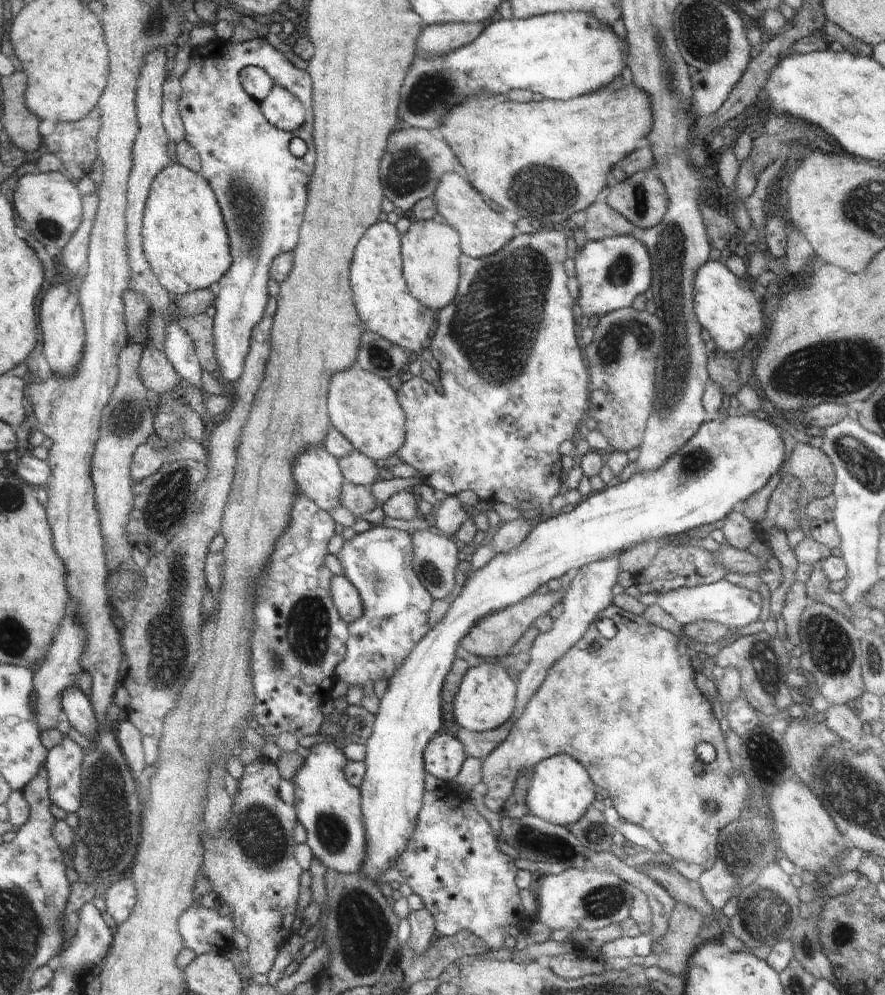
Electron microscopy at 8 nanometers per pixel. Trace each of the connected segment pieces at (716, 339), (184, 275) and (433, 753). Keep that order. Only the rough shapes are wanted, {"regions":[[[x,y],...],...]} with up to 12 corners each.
{"regions":[[[718,258],[695,280],[713,347],[738,350],[764,328],[746,279]],[[182,163],[154,177],[145,253],[172,294],[232,257],[220,205]],[[438,734],[425,750],[432,776],[452,782],[461,772],[464,744]]]}

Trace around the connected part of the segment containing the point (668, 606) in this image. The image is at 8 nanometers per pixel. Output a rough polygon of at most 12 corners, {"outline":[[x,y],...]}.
{"outline":[[722,579],[659,592],[681,626],[758,620],[760,592]]}

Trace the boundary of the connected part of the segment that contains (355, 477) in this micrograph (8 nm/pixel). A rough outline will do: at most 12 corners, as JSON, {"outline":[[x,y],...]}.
{"outline":[[357,449],[337,459],[345,480],[371,487],[379,463]]}

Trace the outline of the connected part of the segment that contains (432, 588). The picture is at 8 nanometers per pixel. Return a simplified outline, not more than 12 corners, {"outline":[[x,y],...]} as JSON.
{"outline":[[416,530],[413,569],[435,599],[454,586],[458,562],[446,535]]}

